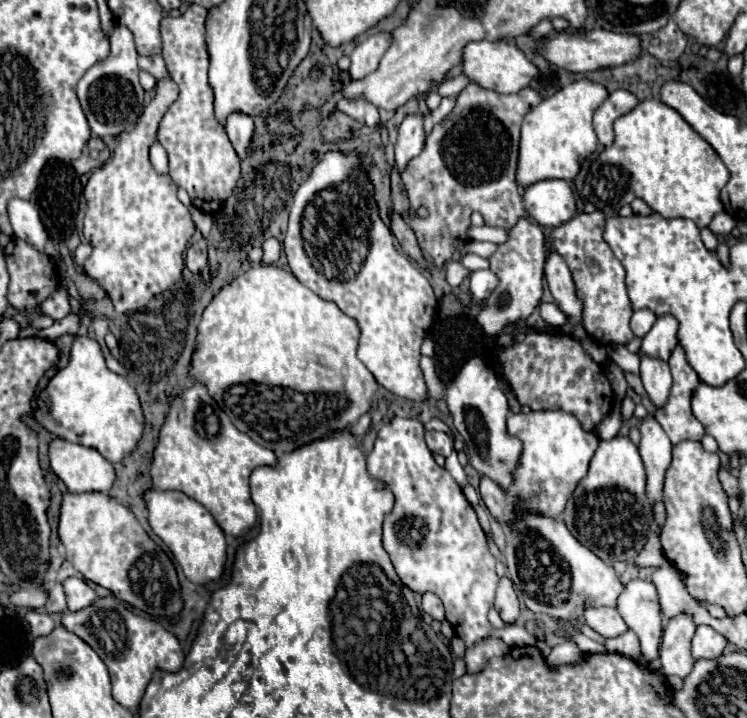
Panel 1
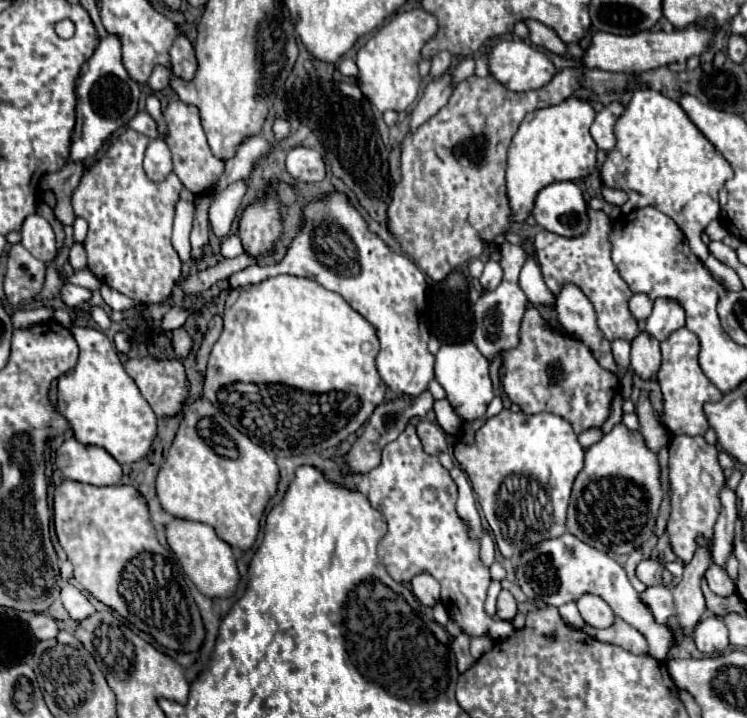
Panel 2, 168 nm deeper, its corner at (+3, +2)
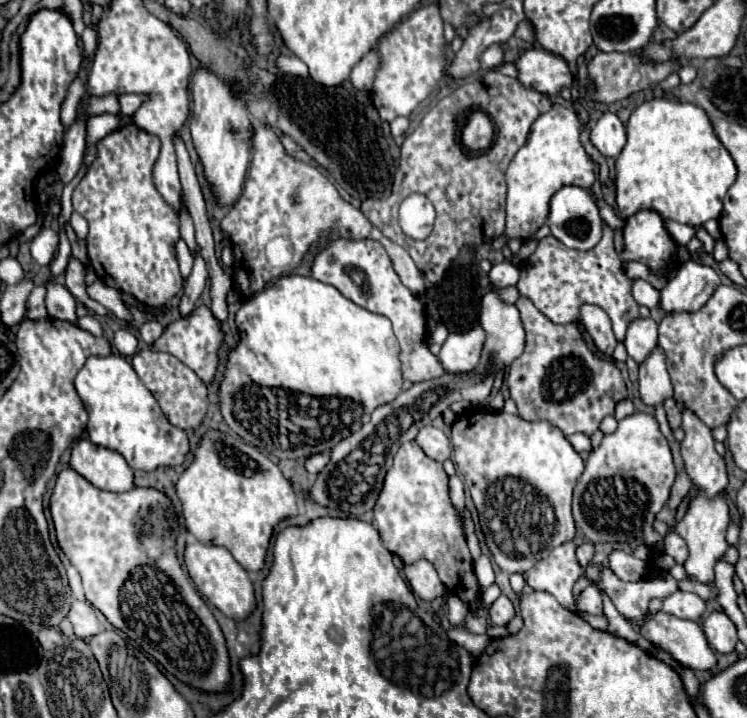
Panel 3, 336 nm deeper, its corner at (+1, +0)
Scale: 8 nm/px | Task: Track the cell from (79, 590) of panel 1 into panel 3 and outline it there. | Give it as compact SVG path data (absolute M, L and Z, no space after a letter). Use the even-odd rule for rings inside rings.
M73 600L69 616L73 624L73 630L79 638L91 638L93 634L99 632L99 620L95 616L95 608L87 600Z

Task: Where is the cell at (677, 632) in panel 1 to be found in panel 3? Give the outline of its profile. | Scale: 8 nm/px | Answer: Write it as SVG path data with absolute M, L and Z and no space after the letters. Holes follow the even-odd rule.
M723 494L715 496L713 500L707 500L705 496L697 496L697 498L691 500L689 510L687 510L685 518L679 524L668 527L656 518L653 527L663 537L670 532L677 532L687 542L687 546L689 546L689 558L687 558L687 562L683 566L685 566L685 572L687 572L689 580L711 582L713 580L715 560L719 560L727 552L727 548L729 548L729 544L725 540L725 530L727 530L729 520L731 520L729 518L729 508L727 508L727 502L725 502Z

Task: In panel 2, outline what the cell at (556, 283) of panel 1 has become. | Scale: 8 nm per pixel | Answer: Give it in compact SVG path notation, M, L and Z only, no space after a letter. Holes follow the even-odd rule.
M567 284L561 290L561 294L557 296L555 312L563 328L571 336L585 342L603 368L617 372L617 364L611 356L611 342L605 338L605 334L601 334L593 304L577 286Z

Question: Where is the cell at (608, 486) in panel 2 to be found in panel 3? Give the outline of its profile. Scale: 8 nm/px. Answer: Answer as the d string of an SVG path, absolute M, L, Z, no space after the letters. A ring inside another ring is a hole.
M635 412L623 420L613 434L607 434L595 448L577 480L573 492L573 518L577 530L591 542L625 542L643 540L653 552L663 552L663 536L653 528L655 514L665 506L675 466L671 450L653 416Z

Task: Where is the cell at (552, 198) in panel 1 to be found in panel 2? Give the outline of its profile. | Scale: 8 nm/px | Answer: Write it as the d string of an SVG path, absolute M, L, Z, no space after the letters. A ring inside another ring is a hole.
M553 182L543 188L535 200L533 218L545 230L575 238L589 228L587 204L575 182Z

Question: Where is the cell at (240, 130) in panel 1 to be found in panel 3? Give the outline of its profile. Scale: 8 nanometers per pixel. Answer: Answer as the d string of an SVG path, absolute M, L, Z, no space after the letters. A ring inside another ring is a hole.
M197 246L195 248L195 264L193 264L191 274L185 280L183 298L179 302L181 316L187 316L195 308L195 302L197 302L197 298L201 296L201 292L205 288L205 280L207 280L207 268L205 268L205 262L201 258L201 248Z

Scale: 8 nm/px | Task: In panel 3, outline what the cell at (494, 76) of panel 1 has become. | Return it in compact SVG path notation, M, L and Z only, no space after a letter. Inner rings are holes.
M529 48L521 52L515 60L517 66L517 80L541 94L557 96L563 86L571 86L571 72L567 68L567 62L551 54L547 50L539 48Z

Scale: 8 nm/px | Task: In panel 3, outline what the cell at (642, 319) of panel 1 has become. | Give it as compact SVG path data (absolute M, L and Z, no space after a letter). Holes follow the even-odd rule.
M635 280L633 282L633 298L639 306L647 306L649 310L659 306L659 290L653 288L645 280Z

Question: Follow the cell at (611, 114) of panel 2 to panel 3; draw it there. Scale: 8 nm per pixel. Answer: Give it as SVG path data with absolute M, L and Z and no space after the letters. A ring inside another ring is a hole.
M605 112L591 128L591 144L607 158L617 158L625 146L625 126L617 114Z

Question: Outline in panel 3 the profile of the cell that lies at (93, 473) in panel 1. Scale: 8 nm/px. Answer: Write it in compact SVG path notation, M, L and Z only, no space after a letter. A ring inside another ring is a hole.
M79 440L71 450L69 466L99 490L127 492L133 488L133 470L125 458L109 448Z

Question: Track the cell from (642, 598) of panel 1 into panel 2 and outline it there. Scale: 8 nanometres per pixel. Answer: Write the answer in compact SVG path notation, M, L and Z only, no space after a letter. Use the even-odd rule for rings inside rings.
M649 586L643 594L641 600L653 610L653 616L657 622L667 622L669 618L675 616L675 604L673 604L673 594L665 586Z

